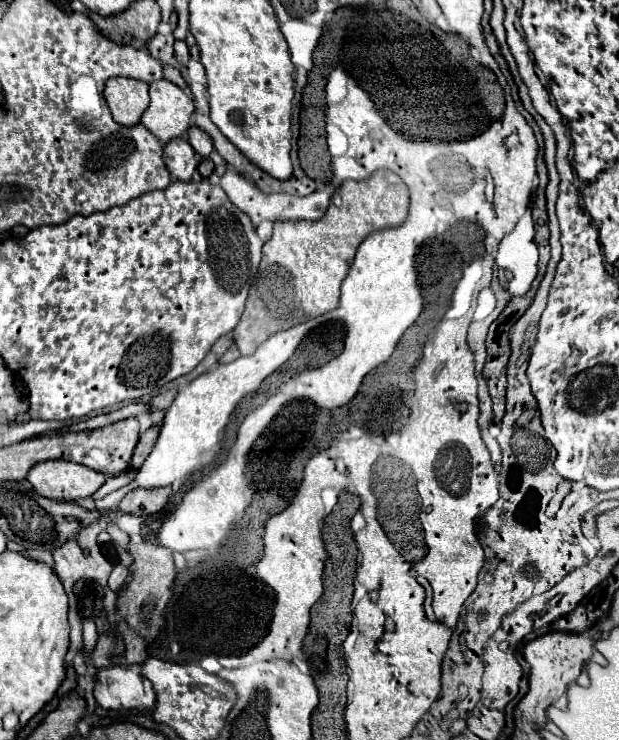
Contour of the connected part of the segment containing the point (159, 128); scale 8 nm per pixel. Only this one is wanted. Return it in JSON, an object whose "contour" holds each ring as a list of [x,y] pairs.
{"contour":[[[159,79],[149,85],[151,103],[143,113],[141,123],[161,141],[169,143],[173,137],[183,137],[189,129],[189,117],[195,111],[195,101],[171,81]]]}

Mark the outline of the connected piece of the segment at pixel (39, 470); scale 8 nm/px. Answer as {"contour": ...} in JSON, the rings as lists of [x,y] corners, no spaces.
{"contour":[[[69,461],[37,463],[27,475],[33,489],[41,497],[53,501],[77,501],[91,497],[105,483],[105,479],[107,477],[103,473],[95,473],[85,465]]]}

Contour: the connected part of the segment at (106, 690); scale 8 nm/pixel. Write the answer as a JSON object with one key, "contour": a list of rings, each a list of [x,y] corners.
{"contour":[[[109,665],[95,677],[95,699],[103,709],[153,709],[155,691],[153,685],[141,677],[139,671],[131,671],[128,665]]]}

